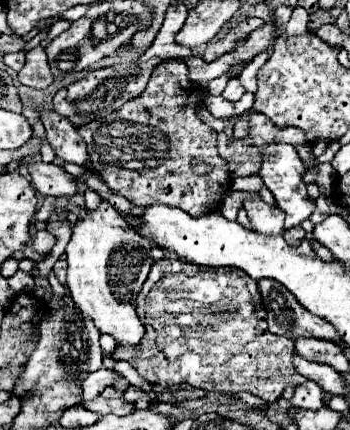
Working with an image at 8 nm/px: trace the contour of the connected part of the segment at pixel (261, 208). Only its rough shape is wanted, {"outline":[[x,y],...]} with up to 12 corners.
{"outline":[[259,193],[243,195],[251,227],[263,235],[283,233],[283,211]]}

